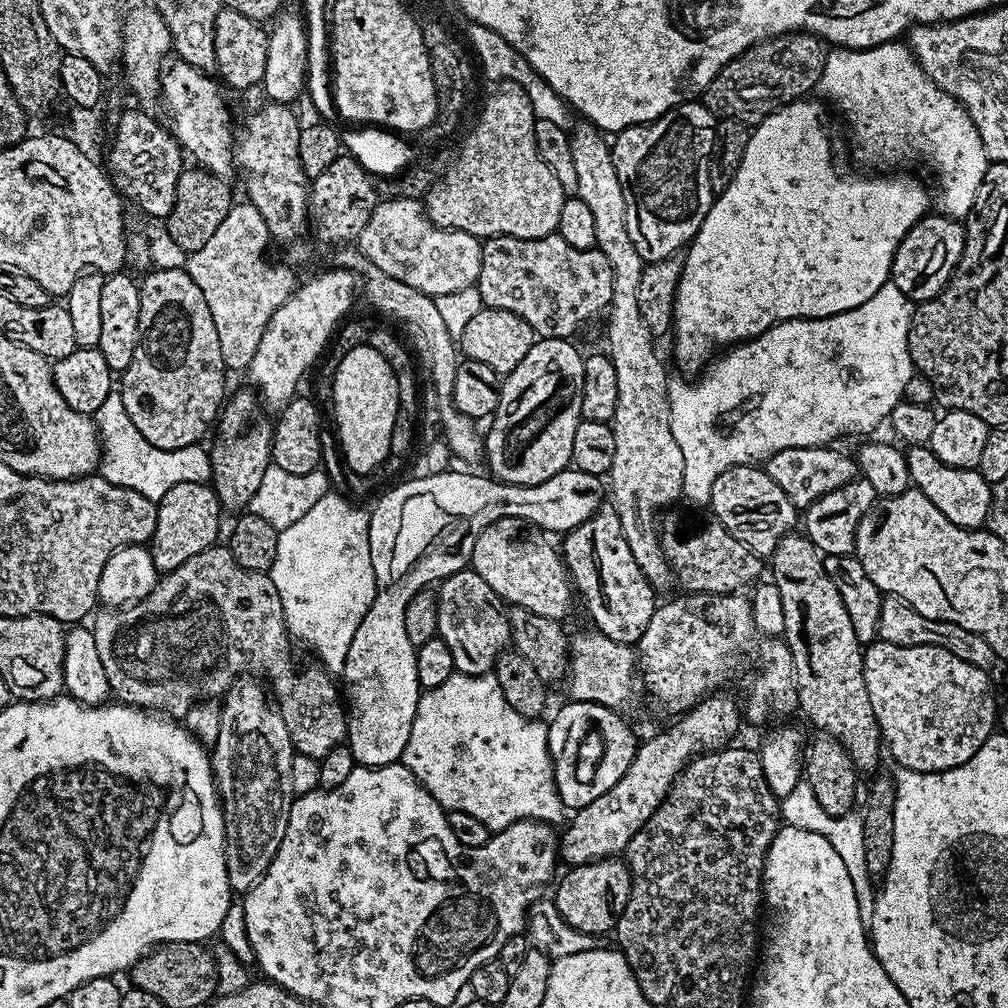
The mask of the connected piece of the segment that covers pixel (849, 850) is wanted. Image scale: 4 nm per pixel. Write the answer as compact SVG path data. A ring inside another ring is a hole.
M799 780L792 792L785 796L781 803L783 821L792 828L810 830L812 833L822 834L833 846L834 850L841 855L842 862L846 865L846 870L852 883L854 884L855 897L858 899L859 917L866 928L873 924L875 901L875 887L871 886L872 877L866 870L865 847L862 843L864 837L863 819L855 813L848 813L844 816L832 816L826 814L825 810L818 803L818 798L814 795L814 790L810 789L807 781Z

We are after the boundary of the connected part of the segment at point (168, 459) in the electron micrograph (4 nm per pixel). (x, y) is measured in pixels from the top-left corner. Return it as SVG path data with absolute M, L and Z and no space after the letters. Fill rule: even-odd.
M113 390L106 402L102 402L102 406L94 413L94 423L102 445L98 472L112 484L136 490L158 502L166 490L170 490L170 486L178 486L178 482L202 484L211 481L212 458L203 443L191 444L178 450L162 450L158 446L150 446L150 442L138 434L138 426L130 422L130 414L126 414L126 406L122 406L119 391Z

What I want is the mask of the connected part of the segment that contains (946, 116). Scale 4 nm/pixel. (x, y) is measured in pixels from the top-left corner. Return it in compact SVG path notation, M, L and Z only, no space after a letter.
M904 42L879 44L873 48L833 47L826 58L819 95L824 95L848 123L856 156L864 164L900 164L921 156L936 171L940 183L940 204L943 215L963 221L972 212L976 191L984 181L986 146L982 146L982 134L974 126L970 114L946 90L942 90L928 77L926 70L916 60L912 49Z

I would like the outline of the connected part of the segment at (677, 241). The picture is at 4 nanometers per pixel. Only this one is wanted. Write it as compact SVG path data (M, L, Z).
M685 102L676 108L671 108L666 114L662 114L658 119L649 122L649 124L632 124L630 127L622 129L621 132L615 133L610 147L612 149L612 161L618 170L618 182L622 182L622 195L626 198L626 230L630 230L630 238L634 242L634 250L638 250L638 254L642 257L645 264L653 264L659 260L665 260L677 255L681 249L691 244L692 239L698 234L698 230L702 226L702 222L706 218L706 214L710 210L714 199L714 193L710 186L708 162L712 158L712 147L716 141L717 127L717 116L703 102Z

